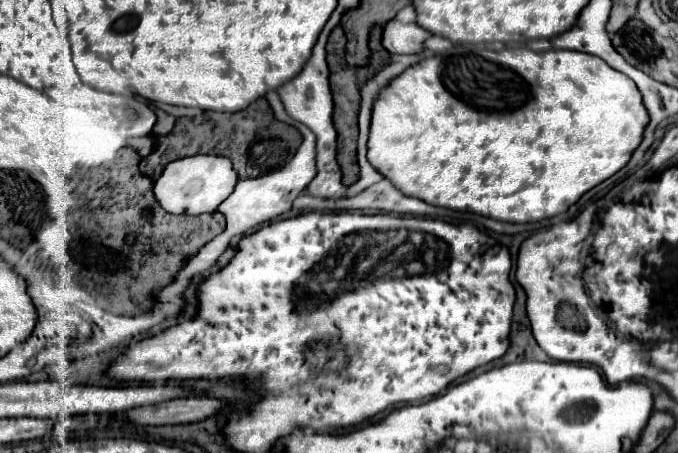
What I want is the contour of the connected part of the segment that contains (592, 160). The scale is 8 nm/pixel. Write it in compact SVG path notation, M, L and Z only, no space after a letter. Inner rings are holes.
M454 44L448 52L436 54L438 58L426 58L420 64L408 68L402 76L398 76L388 88L382 90L378 102L374 104L372 114L372 130L368 140L368 160L370 164L380 170L396 188L400 188L406 196L414 196L424 200L426 204L448 208L448 210L460 210L460 212L472 212L480 214L492 220L500 222L540 222L544 218L558 216L566 212L572 204L576 204L582 194L598 186L600 182L614 176L618 170L622 170L634 150L644 140L644 130L650 124L648 110L644 108L644 98L640 96L640 90L636 88L634 80L628 80L622 72L616 72L604 60L592 54L574 52L574 50L548 50L548 52L534 52L526 46L520 48L504 48L500 52L492 52L486 48L476 48L472 44Z

